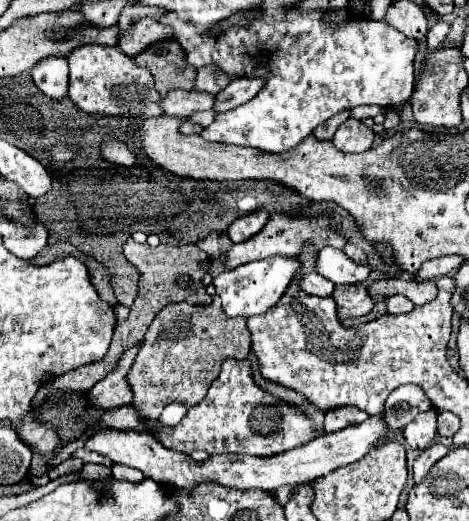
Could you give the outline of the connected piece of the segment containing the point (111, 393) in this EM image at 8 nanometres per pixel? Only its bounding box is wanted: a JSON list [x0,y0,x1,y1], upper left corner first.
[86,348,138,410]

